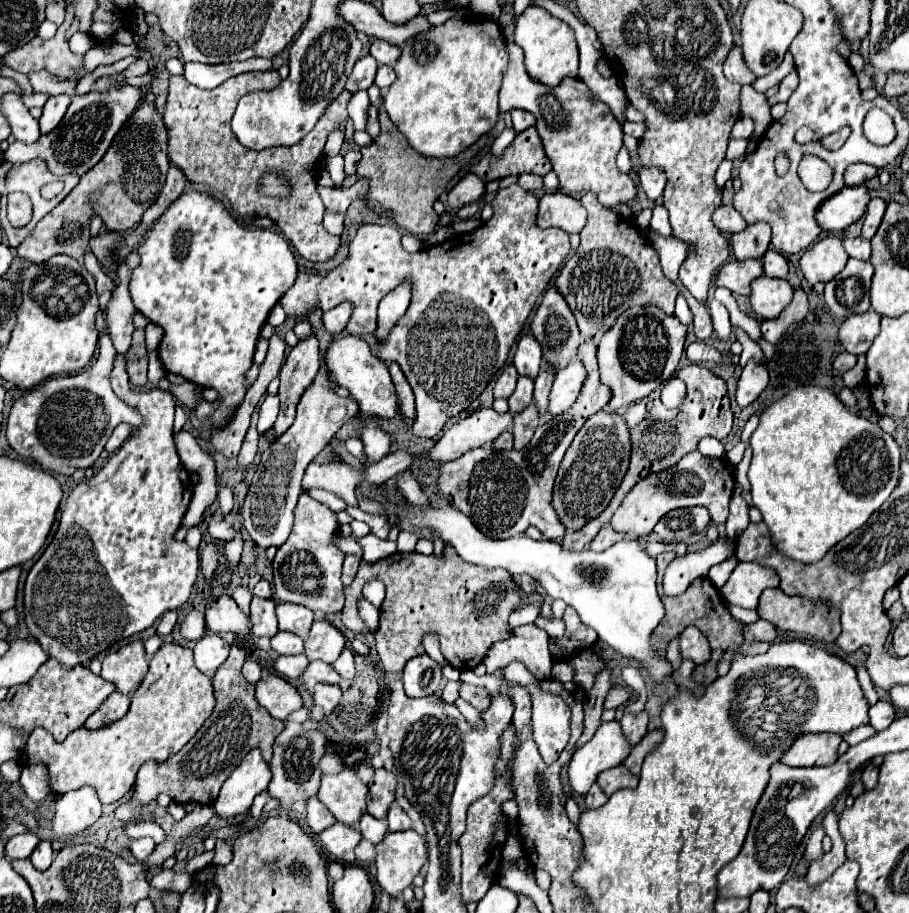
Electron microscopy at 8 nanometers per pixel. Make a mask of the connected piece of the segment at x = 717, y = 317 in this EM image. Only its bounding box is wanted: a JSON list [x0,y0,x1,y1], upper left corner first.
[710,299,732,343]

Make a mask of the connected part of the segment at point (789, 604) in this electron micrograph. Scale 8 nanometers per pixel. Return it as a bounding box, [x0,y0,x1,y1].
[756,589,840,643]

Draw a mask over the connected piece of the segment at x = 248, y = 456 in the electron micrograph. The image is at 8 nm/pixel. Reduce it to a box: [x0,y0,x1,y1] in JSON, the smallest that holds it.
[238,413,260,471]

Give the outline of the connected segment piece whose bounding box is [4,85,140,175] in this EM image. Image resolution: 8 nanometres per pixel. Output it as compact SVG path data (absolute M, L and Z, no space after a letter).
M130 85L110 87L108 91L90 91L86 95L74 95L64 119L52 133L42 135L32 145L16 141L8 147L8 151L4 151L4 157L10 163L24 163L24 161L32 161L40 157L48 163L50 171L54 167L54 171L60 171L60 173L84 175L102 159L114 135L120 131L124 121L134 113L138 99L140 99L138 87L130 87Z

